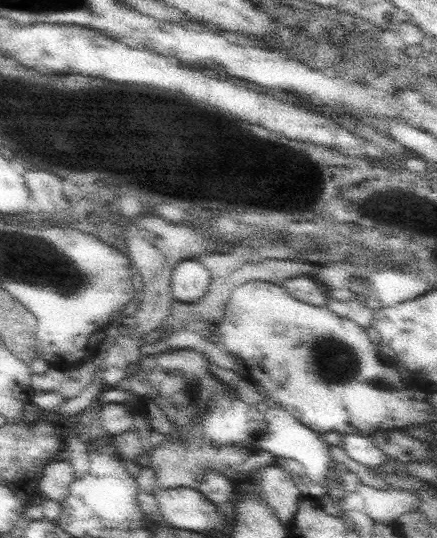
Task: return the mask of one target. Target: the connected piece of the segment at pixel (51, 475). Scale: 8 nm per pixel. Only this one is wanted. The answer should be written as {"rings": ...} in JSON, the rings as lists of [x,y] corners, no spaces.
{"rings":[[[56,458],[44,468],[44,474],[40,476],[40,482],[38,482],[38,492],[48,496],[48,500],[56,500],[62,504],[64,498],[68,496],[74,480],[76,478],[74,478],[74,470],[70,466],[70,460]]]}

